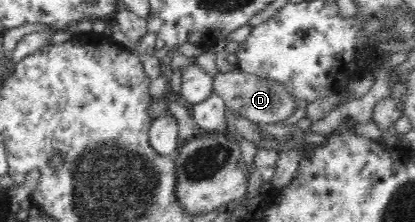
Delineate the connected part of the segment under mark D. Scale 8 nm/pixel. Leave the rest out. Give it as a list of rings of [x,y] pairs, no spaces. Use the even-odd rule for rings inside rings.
[[[240,71],[220,72],[214,78],[214,91],[225,101],[225,105],[237,115],[254,123],[284,123],[298,108],[298,98],[280,81],[263,79]]]

